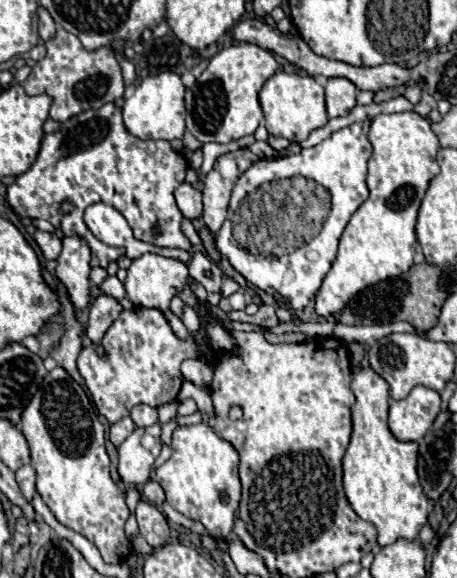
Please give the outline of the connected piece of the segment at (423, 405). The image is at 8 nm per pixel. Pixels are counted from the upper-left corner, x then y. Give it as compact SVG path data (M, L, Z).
M416 386L404 400L390 402L390 432L398 440L420 440L440 412L440 394L426 386Z

